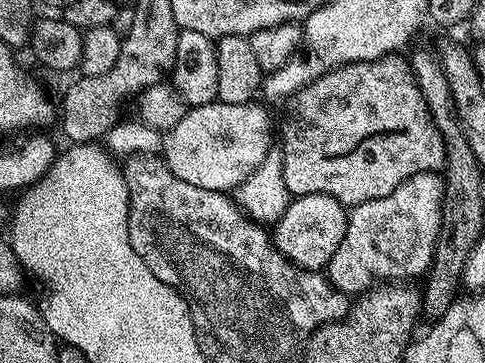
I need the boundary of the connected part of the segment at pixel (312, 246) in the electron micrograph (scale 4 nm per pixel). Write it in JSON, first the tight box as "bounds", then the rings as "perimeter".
{"bounds":[273,193,348,272],"perimeter":[[[313,193],[292,198],[285,213],[273,224],[273,242],[285,258],[310,271],[322,272],[328,261],[337,253],[341,237],[345,237],[348,208],[333,197]]]}

